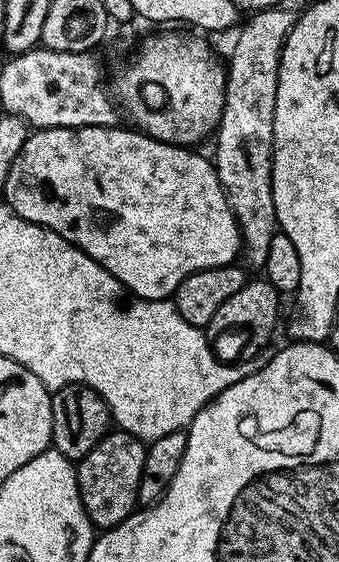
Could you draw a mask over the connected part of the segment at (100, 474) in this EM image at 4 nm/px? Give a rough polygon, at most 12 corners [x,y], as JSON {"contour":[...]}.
{"contour":[[112,430],[78,461],[96,529],[136,511],[147,444]]}

